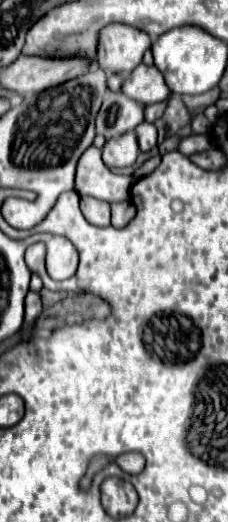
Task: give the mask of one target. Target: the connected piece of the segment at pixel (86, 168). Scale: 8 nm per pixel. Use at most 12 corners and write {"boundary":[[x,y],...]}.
{"boundary":[[96,147],[80,157],[75,190],[108,203],[128,199],[132,177],[112,173]]}

